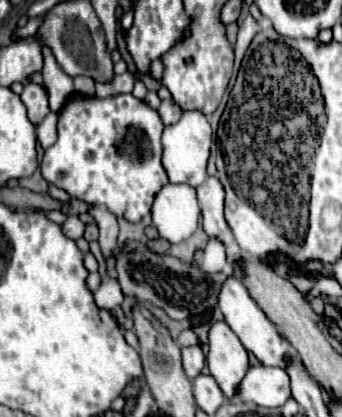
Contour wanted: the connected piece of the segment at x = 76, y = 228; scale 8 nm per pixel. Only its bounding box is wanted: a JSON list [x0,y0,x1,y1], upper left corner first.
[63,215,85,241]

